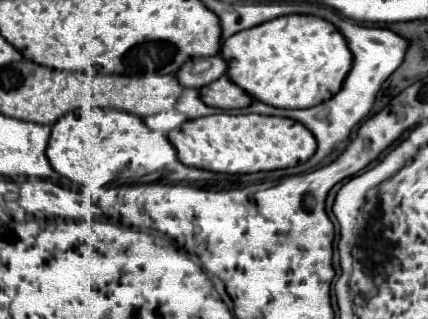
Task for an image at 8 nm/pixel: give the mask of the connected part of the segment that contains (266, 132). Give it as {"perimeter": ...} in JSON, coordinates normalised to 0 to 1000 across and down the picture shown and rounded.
{"perimeter":[[[486,361],[435,379],[393,417],[397,448],[411,461],[416,498],[458,530],[500,542],[603,542],[673,530],[720,505],[738,473],[734,423],[696,379],[631,361]]]}

